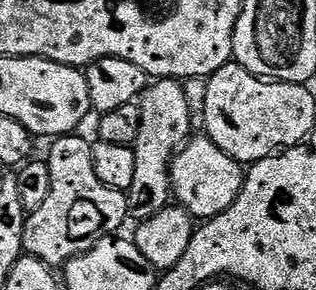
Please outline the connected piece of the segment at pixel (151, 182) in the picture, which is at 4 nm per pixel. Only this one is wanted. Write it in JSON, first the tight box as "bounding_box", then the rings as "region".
{"bounding_box":[126,78,193,222],"region":[[[170,78],[156,79],[139,97],[137,103],[141,110],[141,130],[137,130],[133,145],[137,158],[133,186],[129,186],[126,194],[130,219],[142,222],[153,218],[153,214],[165,210],[172,203],[171,160],[192,135],[193,113],[187,104],[183,84]]]}

